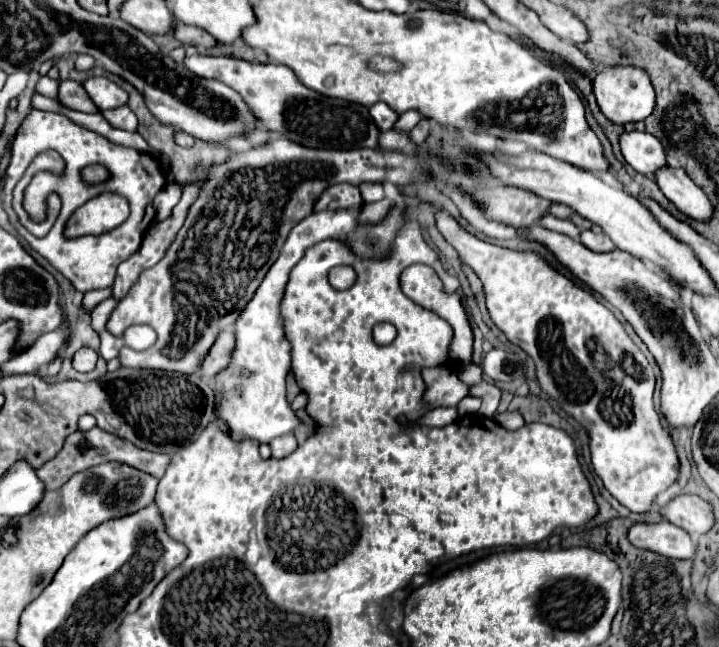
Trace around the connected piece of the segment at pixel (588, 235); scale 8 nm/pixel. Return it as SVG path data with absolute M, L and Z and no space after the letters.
M584 230L584 232L580 234L580 242L582 242L586 248L594 250L594 252L610 252L610 250L616 248L614 242L612 242L606 234L594 234L592 230Z

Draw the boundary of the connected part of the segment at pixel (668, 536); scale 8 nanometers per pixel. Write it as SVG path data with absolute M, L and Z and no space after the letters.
M662 520L658 524L646 524L646 522L634 522L628 532L628 540L636 548L652 550L662 556L670 558L692 558L696 552L696 546L692 538L678 526Z

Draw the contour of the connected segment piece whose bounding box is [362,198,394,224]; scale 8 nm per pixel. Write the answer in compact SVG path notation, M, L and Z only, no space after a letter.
M384 198L384 200L380 200L380 202L374 202L374 204L364 204L364 218L366 218L366 222L372 222L372 224L376 224L376 220L382 220L382 214L386 216L386 212L392 208L394 204L388 200L388 198Z

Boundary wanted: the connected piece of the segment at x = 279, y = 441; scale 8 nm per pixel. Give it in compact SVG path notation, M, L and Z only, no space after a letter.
M284 434L284 436L270 440L270 448L272 448L274 458L286 458L298 448L298 442L296 442L294 434Z

